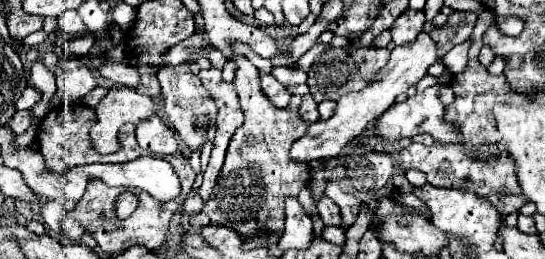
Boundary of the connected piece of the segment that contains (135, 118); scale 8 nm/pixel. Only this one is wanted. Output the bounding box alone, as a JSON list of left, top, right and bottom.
[90,88,156,154]

